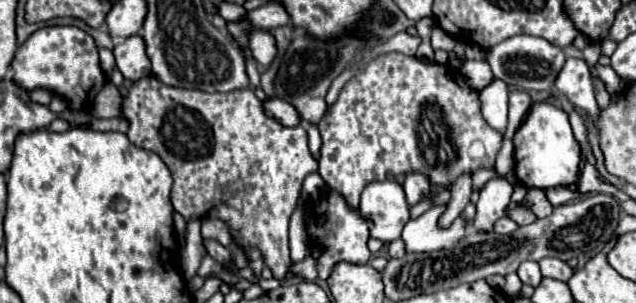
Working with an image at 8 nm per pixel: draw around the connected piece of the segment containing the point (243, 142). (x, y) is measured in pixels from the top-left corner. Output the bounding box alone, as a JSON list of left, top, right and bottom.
[122,75,318,279]

